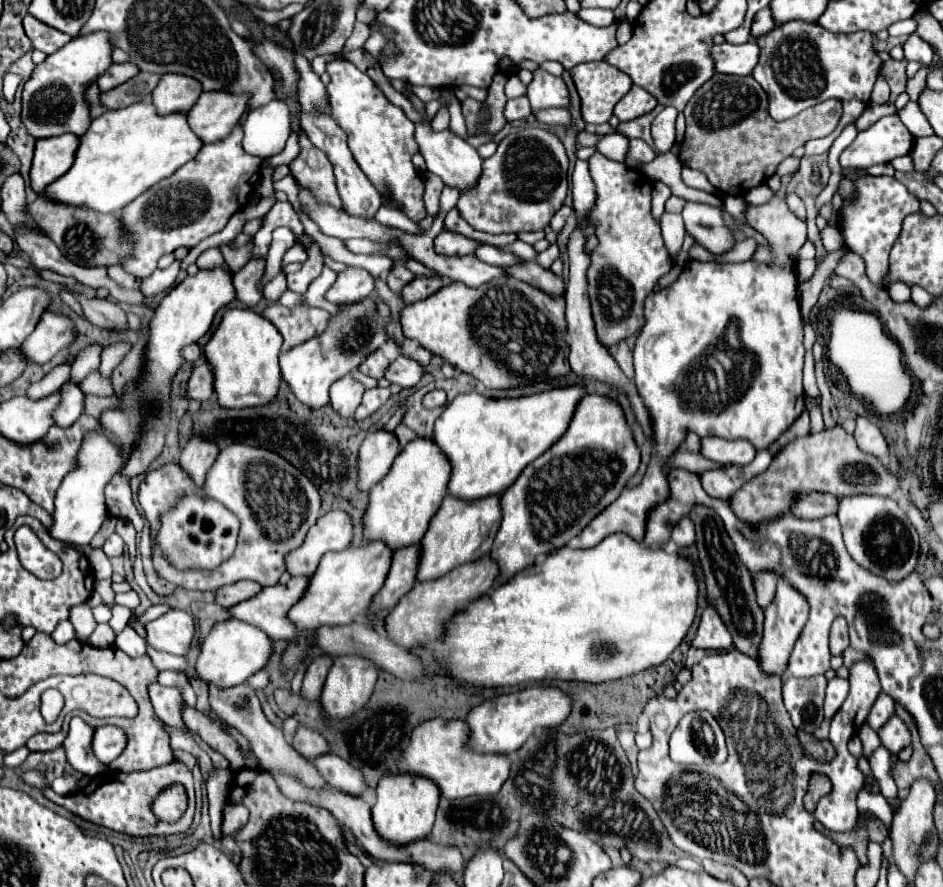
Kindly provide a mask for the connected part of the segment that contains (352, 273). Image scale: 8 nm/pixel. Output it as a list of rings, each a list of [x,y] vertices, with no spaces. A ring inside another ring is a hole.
[[[347,267],[339,273],[331,289],[327,291],[325,299],[331,303],[353,303],[367,295],[371,295],[375,289],[375,279],[369,271],[359,267]]]

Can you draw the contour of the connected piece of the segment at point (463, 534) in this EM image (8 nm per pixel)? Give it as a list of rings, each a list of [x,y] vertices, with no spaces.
[[[447,495],[421,541],[423,551],[417,581],[439,579],[457,565],[475,561],[489,553],[495,529],[499,529],[499,497],[485,497],[483,501],[455,501],[455,497]]]

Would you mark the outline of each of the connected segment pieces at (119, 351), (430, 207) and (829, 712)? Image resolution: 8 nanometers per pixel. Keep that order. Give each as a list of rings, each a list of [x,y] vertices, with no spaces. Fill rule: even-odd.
[[[115,343],[111,347],[107,347],[103,353],[101,353],[101,367],[99,367],[99,373],[105,377],[105,379],[111,379],[111,373],[113,369],[121,363],[123,355],[131,349],[131,345],[127,343]]]
[[[425,173],[425,207],[427,213],[431,217],[437,217],[441,207],[439,207],[439,197],[443,191],[443,181],[439,181],[439,177],[435,177],[433,173]]]
[[[835,677],[835,679],[831,679],[831,681],[827,683],[827,695],[825,695],[825,717],[827,717],[827,719],[831,719],[831,717],[837,713],[837,709],[839,709],[841,703],[845,701],[847,693],[849,693],[849,683],[847,683],[847,679]]]

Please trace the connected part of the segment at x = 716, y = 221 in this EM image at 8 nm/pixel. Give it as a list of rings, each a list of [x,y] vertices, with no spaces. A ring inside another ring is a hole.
[[[687,203],[681,215],[685,231],[709,253],[723,255],[735,247],[733,229],[723,221],[721,209],[703,203]]]

